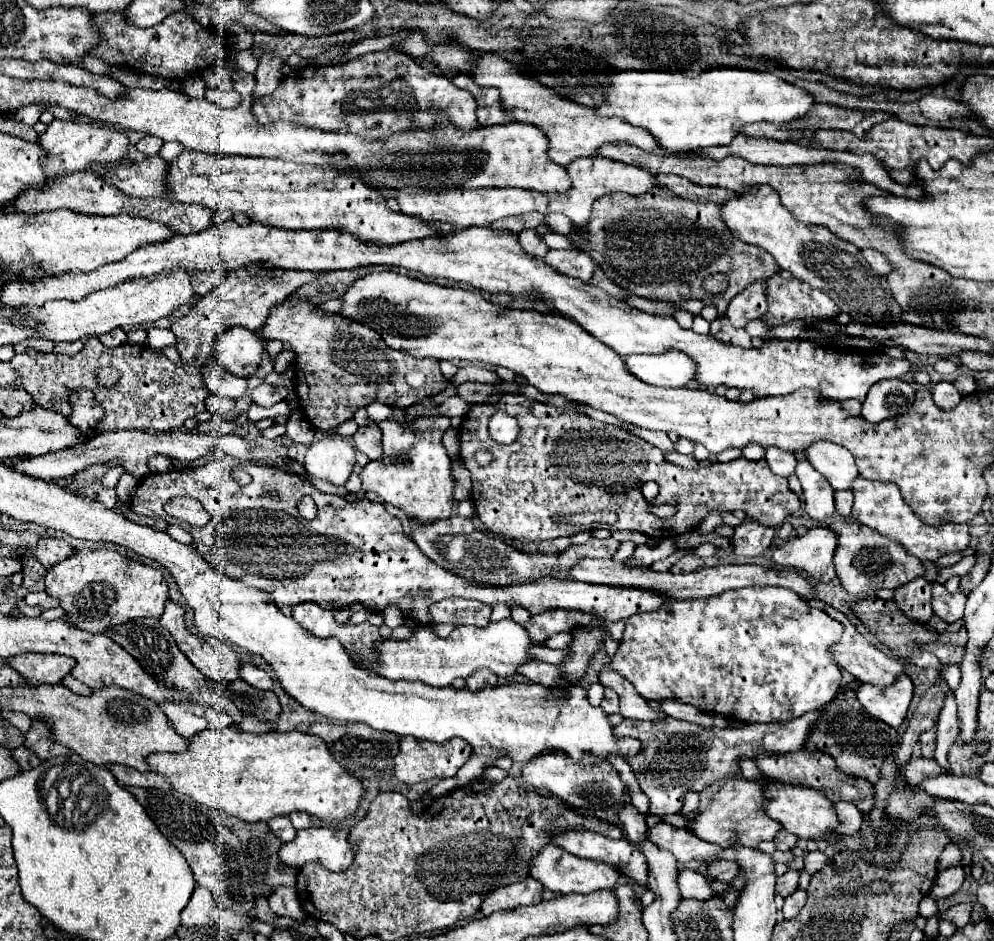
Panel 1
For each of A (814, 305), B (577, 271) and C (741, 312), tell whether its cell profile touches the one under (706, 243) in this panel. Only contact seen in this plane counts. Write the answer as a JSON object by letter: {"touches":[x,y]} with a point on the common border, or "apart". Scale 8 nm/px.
{"A":{"touches":[770,278]},"B":{"touches":[590,255]},"C":{"touches":[739,292]}}

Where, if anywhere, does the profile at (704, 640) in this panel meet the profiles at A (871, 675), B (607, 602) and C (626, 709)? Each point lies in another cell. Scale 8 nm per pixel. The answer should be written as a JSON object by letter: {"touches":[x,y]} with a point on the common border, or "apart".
{"A":{"touches":[838,639]},"B":{"touches":[648,611]},"C":{"touches":[628,680]}}

